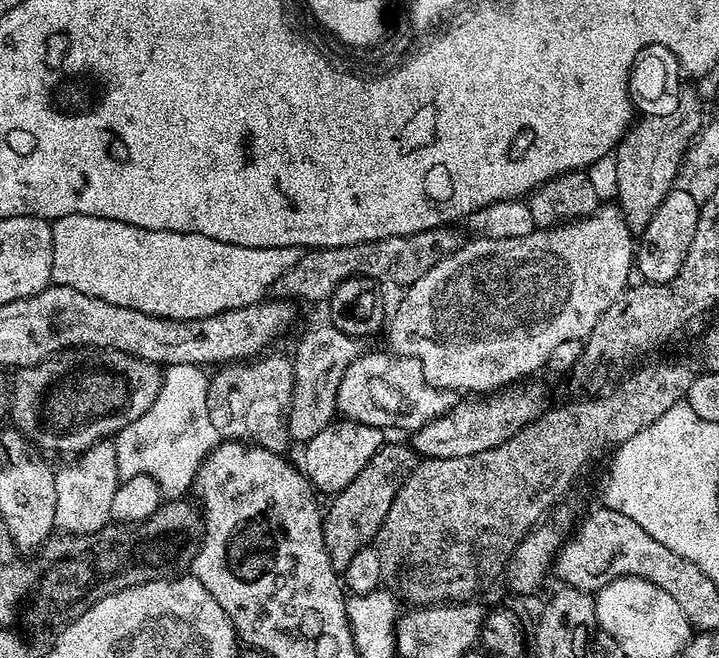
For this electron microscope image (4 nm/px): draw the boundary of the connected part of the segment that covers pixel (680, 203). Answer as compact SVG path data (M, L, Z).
M681 186L673 187L668 197L654 210L654 218L639 233L634 244L634 268L639 279L649 284L670 282L678 270L682 270L682 262L686 262L686 250L690 250L690 242L694 242L694 226L698 226L698 214L701 201L695 200Z

